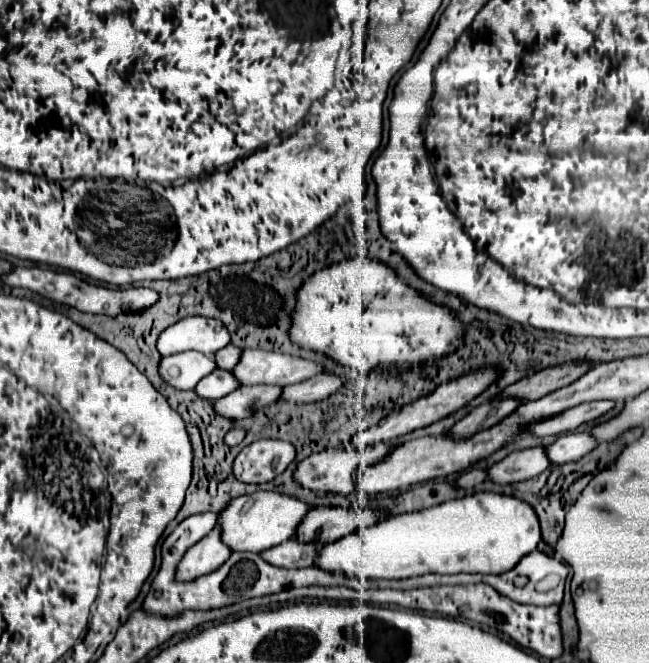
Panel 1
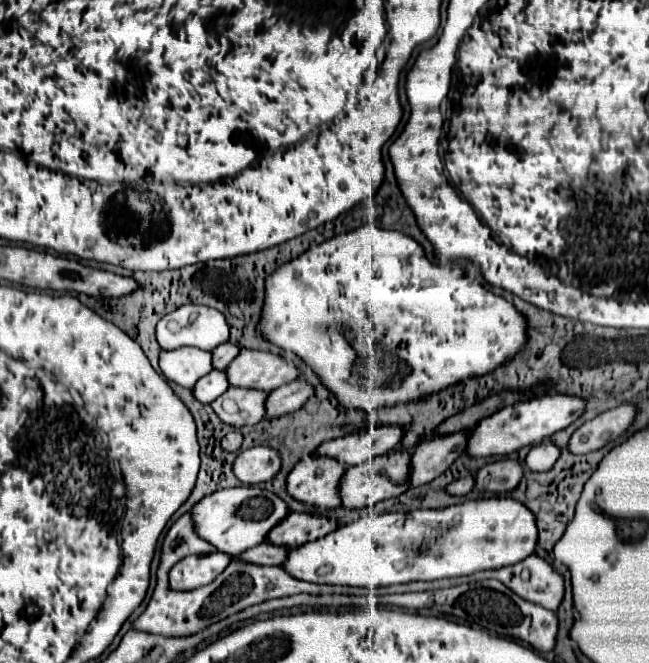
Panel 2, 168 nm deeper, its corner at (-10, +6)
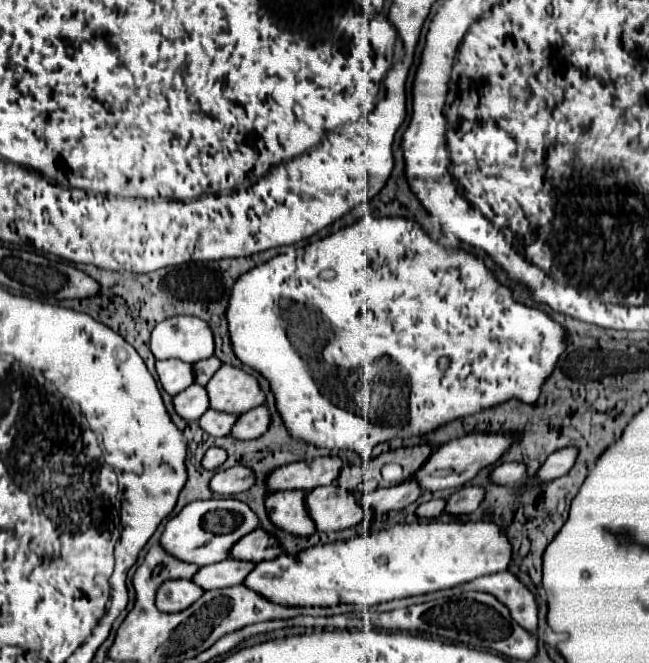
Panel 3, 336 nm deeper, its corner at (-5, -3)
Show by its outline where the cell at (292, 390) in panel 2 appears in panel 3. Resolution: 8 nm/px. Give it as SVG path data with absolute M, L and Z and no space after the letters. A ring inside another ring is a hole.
M266 405L254 407L254 409L250 409L248 413L242 413L236 419L236 423L234 423L232 431L230 431L230 437L242 439L242 441L260 437L266 431L266 425L268 423L270 423L270 415L268 415Z

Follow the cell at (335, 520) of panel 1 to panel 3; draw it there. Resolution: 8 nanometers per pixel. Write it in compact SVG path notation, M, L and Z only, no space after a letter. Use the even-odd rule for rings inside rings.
M254 529L252 533L244 535L230 549L232 559L252 561L252 563L268 561L268 559L274 559L278 555L280 555L280 545L262 529Z

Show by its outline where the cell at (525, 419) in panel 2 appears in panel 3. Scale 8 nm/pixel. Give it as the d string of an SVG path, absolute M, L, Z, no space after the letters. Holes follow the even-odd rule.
M474 433L474 437L460 437L460 441L450 441L436 449L426 463L414 473L414 479L422 493L438 493L444 489L458 489L464 483L468 483L482 467L492 465L502 453L506 453L506 447L510 447L512 437L498 437L498 433Z

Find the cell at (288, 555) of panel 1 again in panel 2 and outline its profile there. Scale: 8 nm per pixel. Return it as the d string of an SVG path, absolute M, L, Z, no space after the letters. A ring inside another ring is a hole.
M263 542L243 554L239 554L241 560L251 560L255 564L283 564L289 556L289 548L287 546L277 546L277 544L269 544Z

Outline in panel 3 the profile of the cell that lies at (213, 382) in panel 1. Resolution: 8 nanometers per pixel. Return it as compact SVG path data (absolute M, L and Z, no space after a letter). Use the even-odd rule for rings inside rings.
M190 385L186 391L174 397L176 413L186 421L198 421L208 411L206 389L200 385Z

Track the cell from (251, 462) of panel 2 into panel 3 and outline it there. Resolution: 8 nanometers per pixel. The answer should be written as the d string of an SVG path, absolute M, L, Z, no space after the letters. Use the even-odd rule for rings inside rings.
M236 465L226 471L216 471L208 487L216 495L236 495L250 489L252 483L254 483L254 473L250 473L250 469L242 465Z

